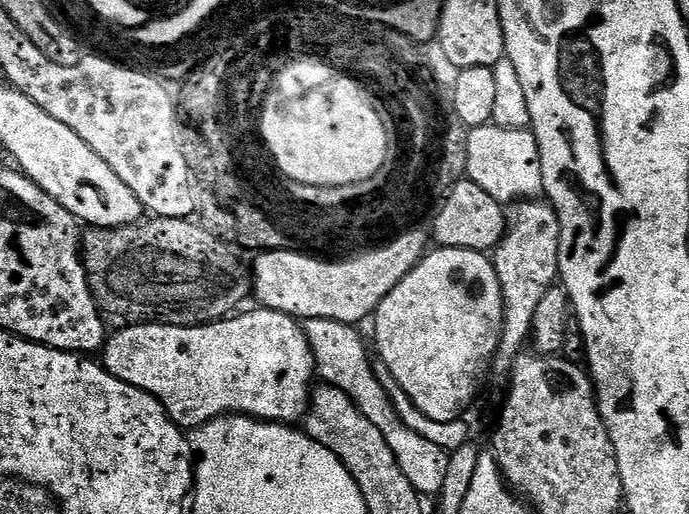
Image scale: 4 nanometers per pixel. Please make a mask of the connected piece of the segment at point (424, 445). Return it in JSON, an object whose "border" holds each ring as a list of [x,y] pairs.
{"border":[[[330,319],[307,320],[302,327],[315,355],[317,375],[325,383],[332,384],[347,393],[361,413],[381,430],[404,476],[407,476],[408,481],[420,495],[439,495],[442,486],[445,485],[450,454],[440,446],[422,438],[399,420],[388,393],[379,378],[375,376],[372,356],[369,347],[367,350],[358,332],[360,330],[355,325]]]}

